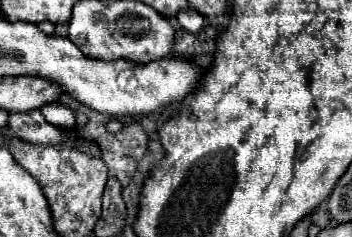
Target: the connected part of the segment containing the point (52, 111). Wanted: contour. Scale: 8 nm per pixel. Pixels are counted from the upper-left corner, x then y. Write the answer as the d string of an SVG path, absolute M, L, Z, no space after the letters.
M44 104L40 108L40 112L44 114L44 118L60 128L72 128L74 126L74 112L62 104Z

